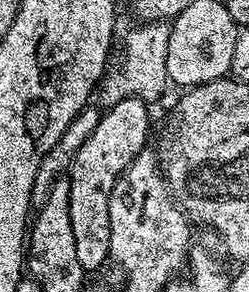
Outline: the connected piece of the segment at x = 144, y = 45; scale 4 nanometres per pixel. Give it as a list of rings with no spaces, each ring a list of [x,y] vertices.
[[[166,22],[143,23],[136,27],[126,38],[126,50],[120,60],[120,64],[114,68],[111,67],[103,75],[99,83],[98,102],[101,107],[109,108],[114,106],[122,99],[141,97],[147,104],[154,104],[164,92],[166,86],[169,87],[170,81],[167,76],[167,50],[168,36],[170,35],[170,25]]]

